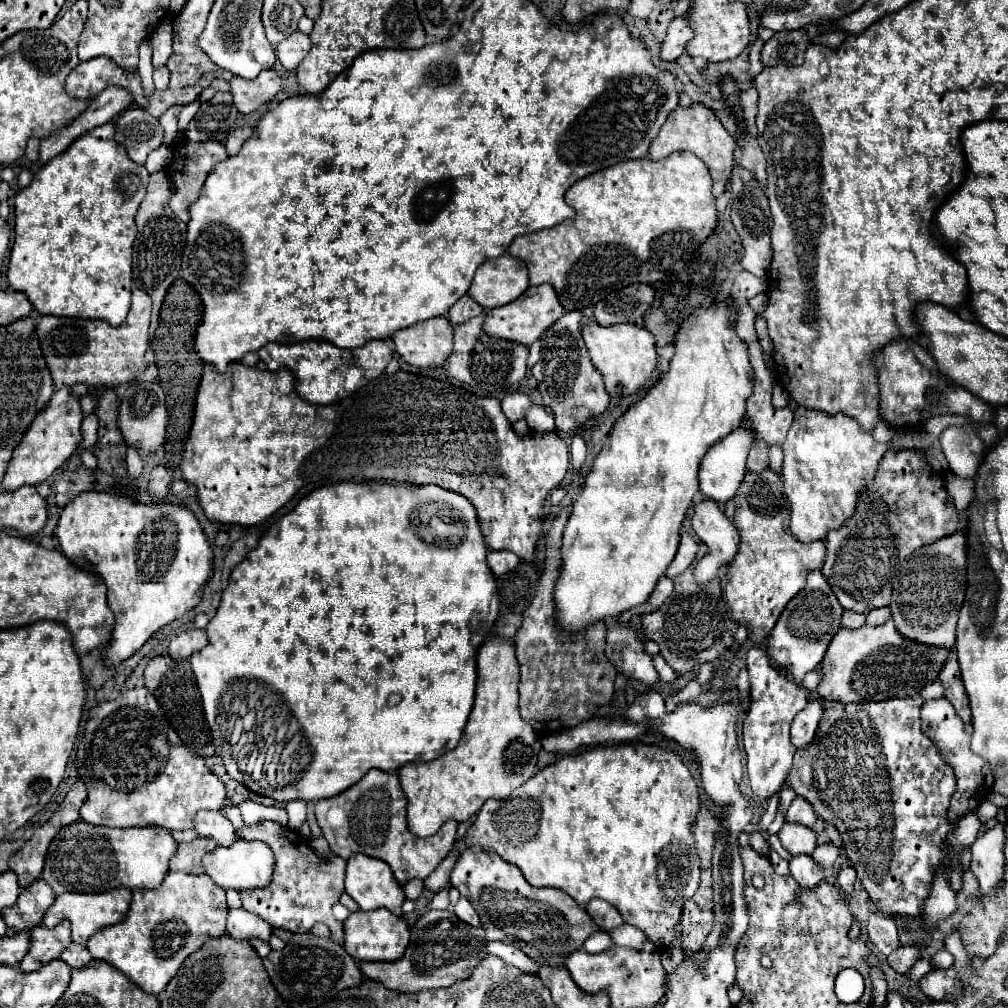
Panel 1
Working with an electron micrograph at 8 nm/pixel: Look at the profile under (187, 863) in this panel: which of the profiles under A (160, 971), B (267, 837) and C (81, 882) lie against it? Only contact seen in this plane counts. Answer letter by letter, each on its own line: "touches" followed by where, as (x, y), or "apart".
A: touches (185, 872)
B: apart
C: touches (171, 857)

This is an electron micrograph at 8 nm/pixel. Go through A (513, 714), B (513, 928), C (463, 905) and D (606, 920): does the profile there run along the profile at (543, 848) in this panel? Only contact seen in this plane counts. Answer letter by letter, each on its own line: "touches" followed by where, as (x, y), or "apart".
A: touches (504, 796)
B: touches (524, 876)
C: apart
D: touches (610, 903)

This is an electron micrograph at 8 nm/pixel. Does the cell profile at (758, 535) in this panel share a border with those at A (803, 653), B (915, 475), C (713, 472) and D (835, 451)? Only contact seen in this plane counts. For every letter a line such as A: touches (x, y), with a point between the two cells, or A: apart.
A: touches (791, 599)
B: touches (825, 555)
C: touches (736, 490)
D: touches (790, 516)

